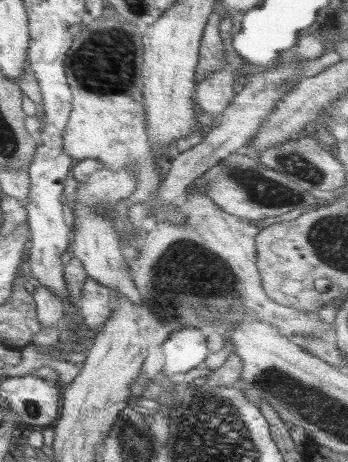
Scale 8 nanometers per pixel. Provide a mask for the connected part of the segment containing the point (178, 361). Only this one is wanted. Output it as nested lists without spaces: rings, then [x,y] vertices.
[[[184,327],[169,335],[161,344],[165,356],[162,370],[166,376],[186,373],[191,368],[198,367],[204,358],[210,358],[207,337],[208,333],[198,327]]]

